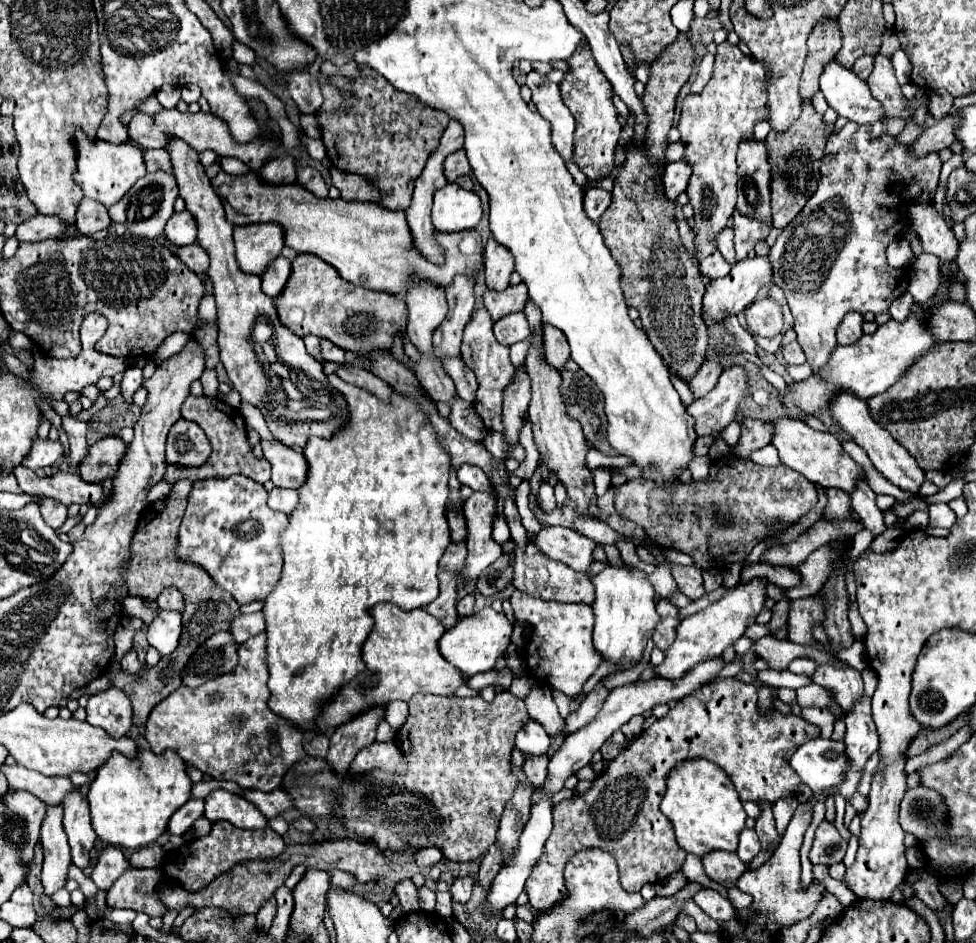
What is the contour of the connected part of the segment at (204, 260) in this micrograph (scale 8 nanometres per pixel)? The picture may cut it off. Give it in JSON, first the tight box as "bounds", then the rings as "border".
{"bounds":[177,244,209,274],"border":[[[189,244],[189,246],[181,246],[177,250],[177,256],[183,260],[183,264],[187,268],[191,268],[197,274],[205,274],[207,266],[209,266],[209,258],[207,252],[199,246],[199,244]]]}

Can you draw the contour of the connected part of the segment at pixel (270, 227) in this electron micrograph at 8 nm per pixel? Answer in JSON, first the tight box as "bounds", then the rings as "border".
{"bounds":[233,224,285,274],"border":[[[279,224],[235,226],[233,238],[239,268],[249,274],[263,274],[285,248],[285,230]]]}

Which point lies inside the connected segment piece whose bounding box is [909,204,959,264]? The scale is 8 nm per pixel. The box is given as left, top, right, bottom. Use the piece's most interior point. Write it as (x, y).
(937, 239)

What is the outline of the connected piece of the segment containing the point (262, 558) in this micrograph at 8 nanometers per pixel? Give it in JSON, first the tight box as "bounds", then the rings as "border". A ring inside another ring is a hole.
{"bounds":[176,474,289,604],"border":[[[243,474],[199,480],[187,496],[189,504],[179,527],[176,555],[201,566],[239,604],[265,600],[277,586],[277,578],[281,578],[279,534],[289,524],[289,516],[271,510],[267,496],[263,484]]]}

